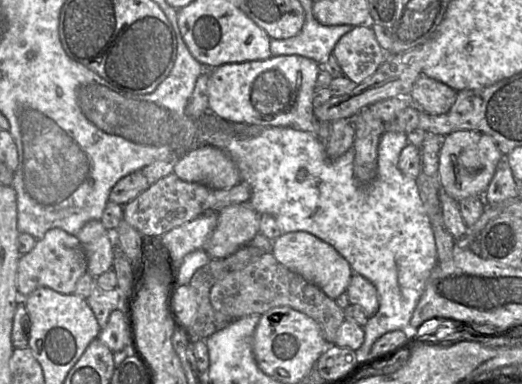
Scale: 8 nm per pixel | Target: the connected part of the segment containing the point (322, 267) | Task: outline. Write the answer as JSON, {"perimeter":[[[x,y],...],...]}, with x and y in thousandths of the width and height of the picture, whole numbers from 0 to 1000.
{"perimeter":[[[584,602],[540,607],[523,630],[521,659],[534,685],[609,745],[640,781],[665,755],[678,711],[667,680],[642,646]]]}

